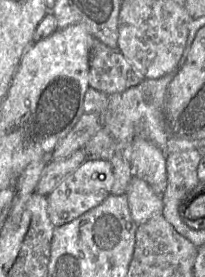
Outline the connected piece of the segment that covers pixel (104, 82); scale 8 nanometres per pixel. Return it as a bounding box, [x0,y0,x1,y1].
[89,40,143,96]

